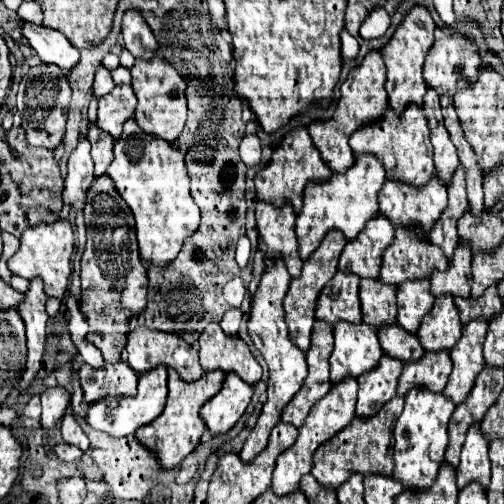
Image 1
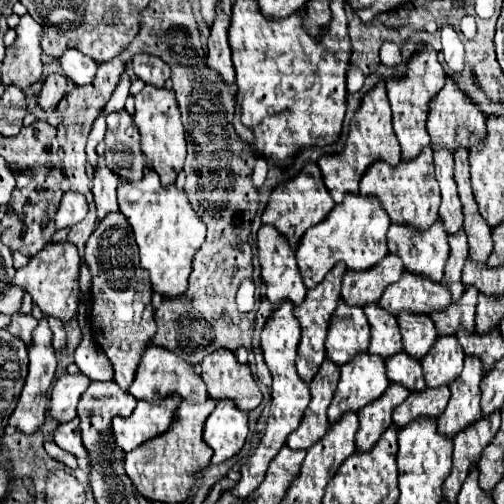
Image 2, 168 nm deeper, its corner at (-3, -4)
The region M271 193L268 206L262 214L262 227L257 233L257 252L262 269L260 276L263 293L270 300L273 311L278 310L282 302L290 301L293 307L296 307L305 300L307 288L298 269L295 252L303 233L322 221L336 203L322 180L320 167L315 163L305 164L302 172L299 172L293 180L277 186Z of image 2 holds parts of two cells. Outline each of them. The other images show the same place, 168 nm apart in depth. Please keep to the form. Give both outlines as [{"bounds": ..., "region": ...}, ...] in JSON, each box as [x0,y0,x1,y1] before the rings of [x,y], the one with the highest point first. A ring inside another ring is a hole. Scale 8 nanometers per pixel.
[{"bounds":[262,163,336,253],"region":[[[315,163],[305,164],[302,172],[299,172],[293,180],[289,180],[287,184],[277,186],[271,193],[268,206],[262,214],[262,225],[268,224],[276,228],[276,231],[286,238],[294,253],[297,252],[303,233],[322,221],[336,205],[333,196],[330,194],[329,189],[326,189],[326,185],[322,180],[320,167]]]},{"bounds":[257,224,307,310],"region":[[[263,224],[257,233],[258,246],[258,260],[262,271],[260,276],[262,278],[263,293],[265,297],[270,300],[273,310],[278,310],[282,302],[290,301],[293,307],[302,304],[307,294],[307,288],[302,280],[301,272],[298,269],[298,263],[295,258],[295,253],[286,241],[282,234],[276,231],[276,228],[268,224]]]}]

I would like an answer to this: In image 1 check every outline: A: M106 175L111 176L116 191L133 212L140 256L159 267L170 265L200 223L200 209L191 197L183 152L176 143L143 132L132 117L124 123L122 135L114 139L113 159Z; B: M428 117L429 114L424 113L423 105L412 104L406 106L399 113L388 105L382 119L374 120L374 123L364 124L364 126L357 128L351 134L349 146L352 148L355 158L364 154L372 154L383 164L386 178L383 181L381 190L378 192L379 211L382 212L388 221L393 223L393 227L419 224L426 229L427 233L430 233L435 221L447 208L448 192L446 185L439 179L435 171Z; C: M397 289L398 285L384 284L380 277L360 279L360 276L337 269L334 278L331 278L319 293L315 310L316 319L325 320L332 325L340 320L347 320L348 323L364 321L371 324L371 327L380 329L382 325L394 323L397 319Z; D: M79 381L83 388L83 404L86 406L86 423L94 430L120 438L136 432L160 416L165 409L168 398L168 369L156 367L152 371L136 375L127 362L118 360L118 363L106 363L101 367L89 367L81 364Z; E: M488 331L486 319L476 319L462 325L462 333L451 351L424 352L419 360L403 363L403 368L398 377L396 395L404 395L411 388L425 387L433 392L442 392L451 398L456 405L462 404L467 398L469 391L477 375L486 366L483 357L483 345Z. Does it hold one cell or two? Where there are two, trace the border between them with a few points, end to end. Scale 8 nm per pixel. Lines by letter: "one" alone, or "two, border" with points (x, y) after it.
A: one
B: two, border (434, 170), (429, 179), (421, 186), (412, 186), (397, 181), (394, 178), (386, 177)
C: two, border (360, 279), (358, 295), (362, 320)
D: two, border (138, 375), (137, 390), (132, 395), (115, 394), (103, 396), (86, 406)
E: two, border (450, 351), (451, 371), (442, 391)

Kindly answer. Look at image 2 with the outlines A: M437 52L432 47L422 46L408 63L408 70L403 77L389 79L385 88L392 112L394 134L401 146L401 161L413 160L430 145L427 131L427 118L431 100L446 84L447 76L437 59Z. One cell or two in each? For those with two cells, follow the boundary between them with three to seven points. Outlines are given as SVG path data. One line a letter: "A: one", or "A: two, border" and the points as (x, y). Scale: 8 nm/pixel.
A: one

